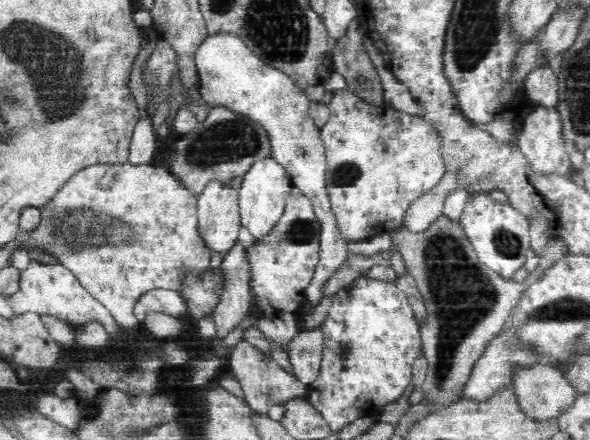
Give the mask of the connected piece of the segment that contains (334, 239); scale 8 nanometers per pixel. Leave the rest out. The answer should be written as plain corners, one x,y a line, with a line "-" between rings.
216,34
208,36
196,50
195,64
198,73
198,89
209,108
226,107
236,114
250,117
254,122
261,124
268,133
272,147
272,159
284,167
290,177
292,188
303,192
303,196
310,198
314,205
315,216
322,223
320,234
319,262
316,265
311,283
305,288
303,296
312,307
320,302
321,284
336,270
336,267
346,260
347,252
344,240
333,220
330,202
326,192
325,174
327,162
325,159
325,144
321,139
321,129
315,125
309,115
311,101
304,94
304,89
296,86
296,83
281,70
264,65
251,50
235,36
231,34

